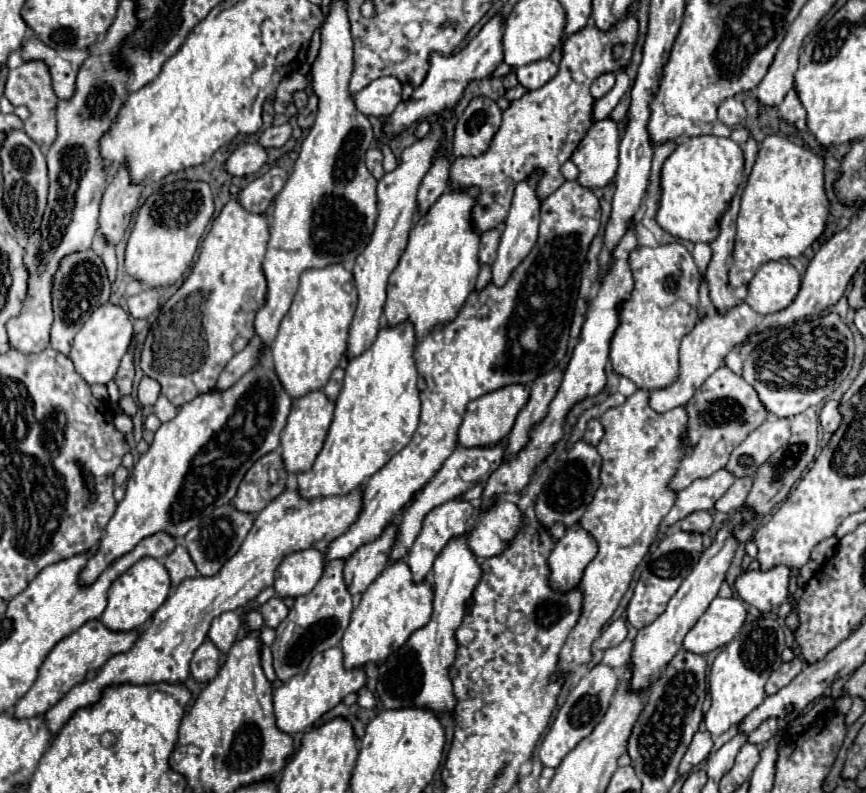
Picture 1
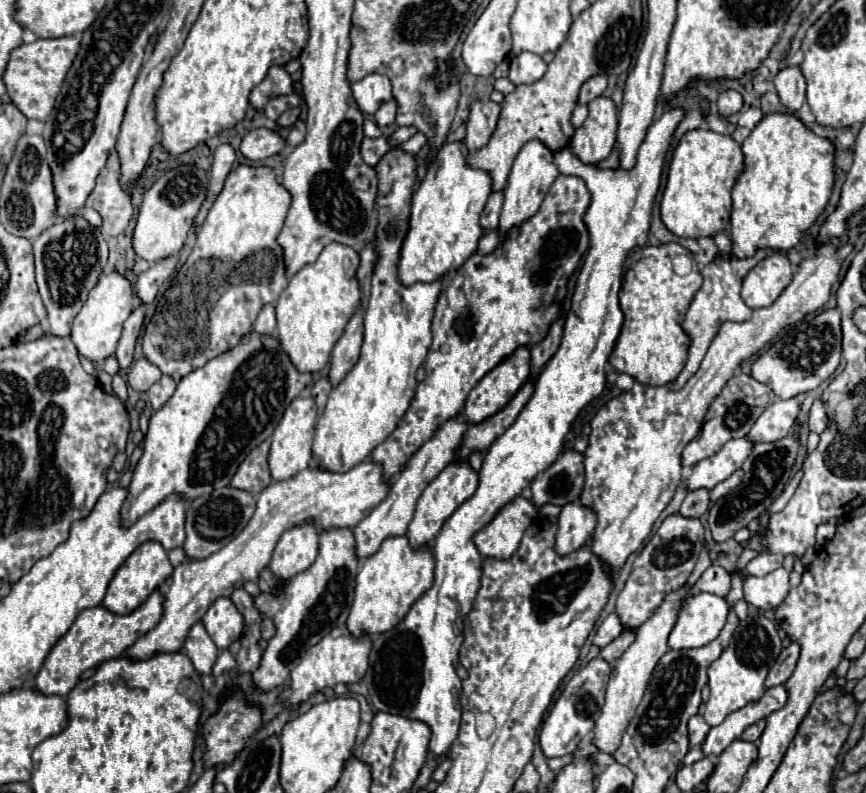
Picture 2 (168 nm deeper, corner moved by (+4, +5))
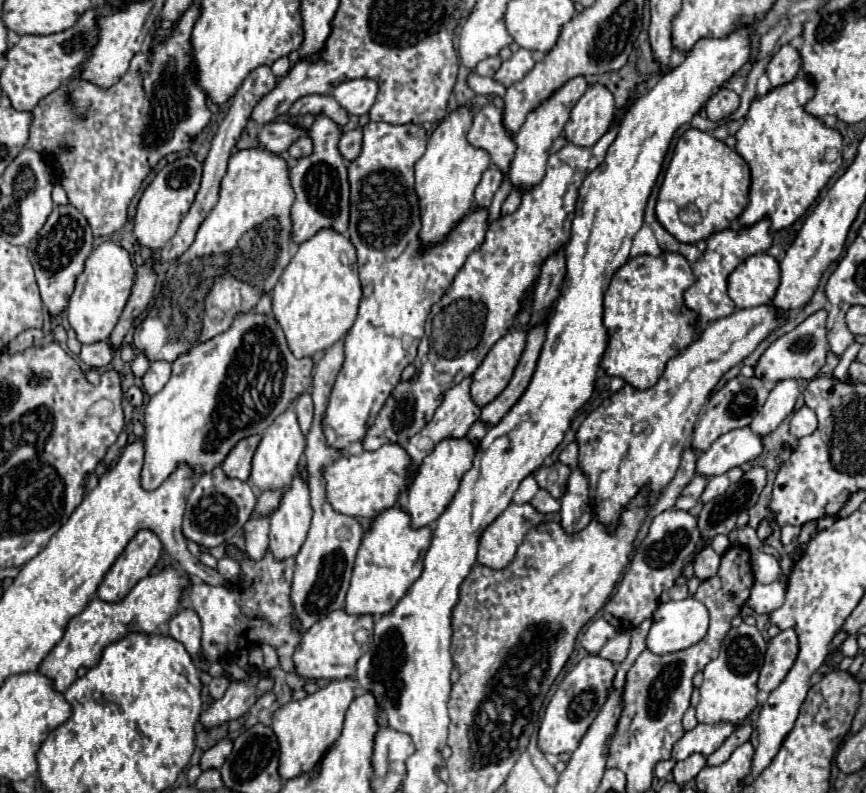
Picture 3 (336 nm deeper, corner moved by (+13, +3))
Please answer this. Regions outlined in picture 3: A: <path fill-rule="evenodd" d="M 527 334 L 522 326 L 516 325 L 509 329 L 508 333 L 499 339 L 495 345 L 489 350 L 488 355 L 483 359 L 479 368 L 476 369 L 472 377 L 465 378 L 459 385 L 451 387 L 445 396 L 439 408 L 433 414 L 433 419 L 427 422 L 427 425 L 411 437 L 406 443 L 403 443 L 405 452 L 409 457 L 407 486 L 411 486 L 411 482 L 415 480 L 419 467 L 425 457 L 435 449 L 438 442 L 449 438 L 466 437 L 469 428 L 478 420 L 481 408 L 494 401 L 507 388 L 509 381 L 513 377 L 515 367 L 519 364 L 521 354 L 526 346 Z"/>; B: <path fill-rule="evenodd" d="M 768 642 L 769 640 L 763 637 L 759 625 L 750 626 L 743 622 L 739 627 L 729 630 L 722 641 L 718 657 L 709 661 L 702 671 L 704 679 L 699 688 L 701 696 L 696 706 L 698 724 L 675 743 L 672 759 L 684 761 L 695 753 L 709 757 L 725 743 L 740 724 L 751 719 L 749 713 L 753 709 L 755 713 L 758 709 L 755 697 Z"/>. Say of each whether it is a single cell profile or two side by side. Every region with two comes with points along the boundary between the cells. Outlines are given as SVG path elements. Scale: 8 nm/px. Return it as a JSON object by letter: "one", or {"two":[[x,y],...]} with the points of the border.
{"A":{"two":[[472,377],[469,384],[469,393],[471,399],[480,408]]},"B":{"two":[[698,723],[729,721],[739,724]]}}

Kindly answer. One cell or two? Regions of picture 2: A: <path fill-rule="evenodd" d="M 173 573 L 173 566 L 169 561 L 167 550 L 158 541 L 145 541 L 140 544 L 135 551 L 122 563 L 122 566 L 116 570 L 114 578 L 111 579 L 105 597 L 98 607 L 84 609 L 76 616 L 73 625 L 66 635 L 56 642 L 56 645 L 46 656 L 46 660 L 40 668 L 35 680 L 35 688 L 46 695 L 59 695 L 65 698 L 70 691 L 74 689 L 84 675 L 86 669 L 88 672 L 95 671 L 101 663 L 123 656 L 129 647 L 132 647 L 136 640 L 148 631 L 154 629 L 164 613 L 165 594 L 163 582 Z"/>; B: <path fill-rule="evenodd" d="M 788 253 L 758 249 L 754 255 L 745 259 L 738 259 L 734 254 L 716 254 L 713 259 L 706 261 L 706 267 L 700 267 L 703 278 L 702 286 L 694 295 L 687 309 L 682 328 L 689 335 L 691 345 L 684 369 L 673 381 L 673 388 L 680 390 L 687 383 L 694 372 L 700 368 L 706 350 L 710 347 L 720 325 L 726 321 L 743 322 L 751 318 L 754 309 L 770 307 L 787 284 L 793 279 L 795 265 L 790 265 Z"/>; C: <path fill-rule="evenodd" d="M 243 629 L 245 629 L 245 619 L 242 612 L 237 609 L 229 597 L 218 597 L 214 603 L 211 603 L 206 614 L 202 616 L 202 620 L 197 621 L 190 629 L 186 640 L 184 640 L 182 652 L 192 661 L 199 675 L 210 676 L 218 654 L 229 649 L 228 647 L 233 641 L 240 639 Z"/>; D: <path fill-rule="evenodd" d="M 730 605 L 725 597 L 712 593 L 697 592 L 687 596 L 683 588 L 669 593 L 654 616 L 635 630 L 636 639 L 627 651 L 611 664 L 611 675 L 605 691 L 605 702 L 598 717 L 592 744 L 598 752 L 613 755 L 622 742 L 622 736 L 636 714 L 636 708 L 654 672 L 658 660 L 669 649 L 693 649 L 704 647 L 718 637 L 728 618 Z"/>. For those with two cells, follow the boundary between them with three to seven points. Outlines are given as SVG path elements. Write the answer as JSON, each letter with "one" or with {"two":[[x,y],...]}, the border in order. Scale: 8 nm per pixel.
{"A":{"two":[[161,588],[156,588],[140,604],[125,614],[117,614],[101,604]]},"B":{"two":[[771,252],[762,258],[741,279],[741,299],[752,310]]},"C":{"two":[[201,620],[207,634],[220,651]]},"D":{"two":[[687,596],[677,609],[676,617],[667,637],[667,645],[670,648]]}}

